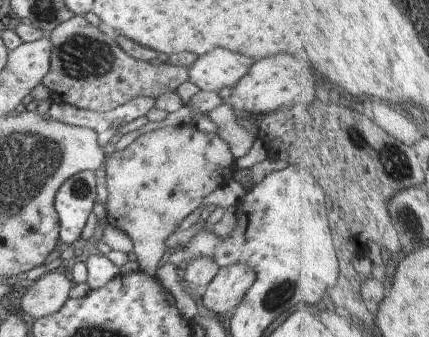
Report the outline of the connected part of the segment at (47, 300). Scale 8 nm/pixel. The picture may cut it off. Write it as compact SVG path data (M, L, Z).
M52 270L42 275L21 297L20 312L34 320L57 311L68 299L72 280L62 270Z

